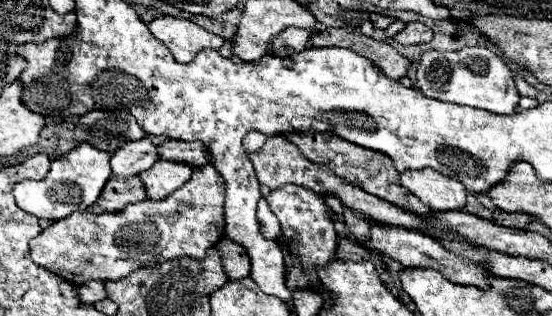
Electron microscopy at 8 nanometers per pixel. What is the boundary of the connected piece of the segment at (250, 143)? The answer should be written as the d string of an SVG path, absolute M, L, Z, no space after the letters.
M250 132L244 140L242 140L242 146L246 152L256 152L262 148L262 144L266 142L266 136L260 134L260 132Z

